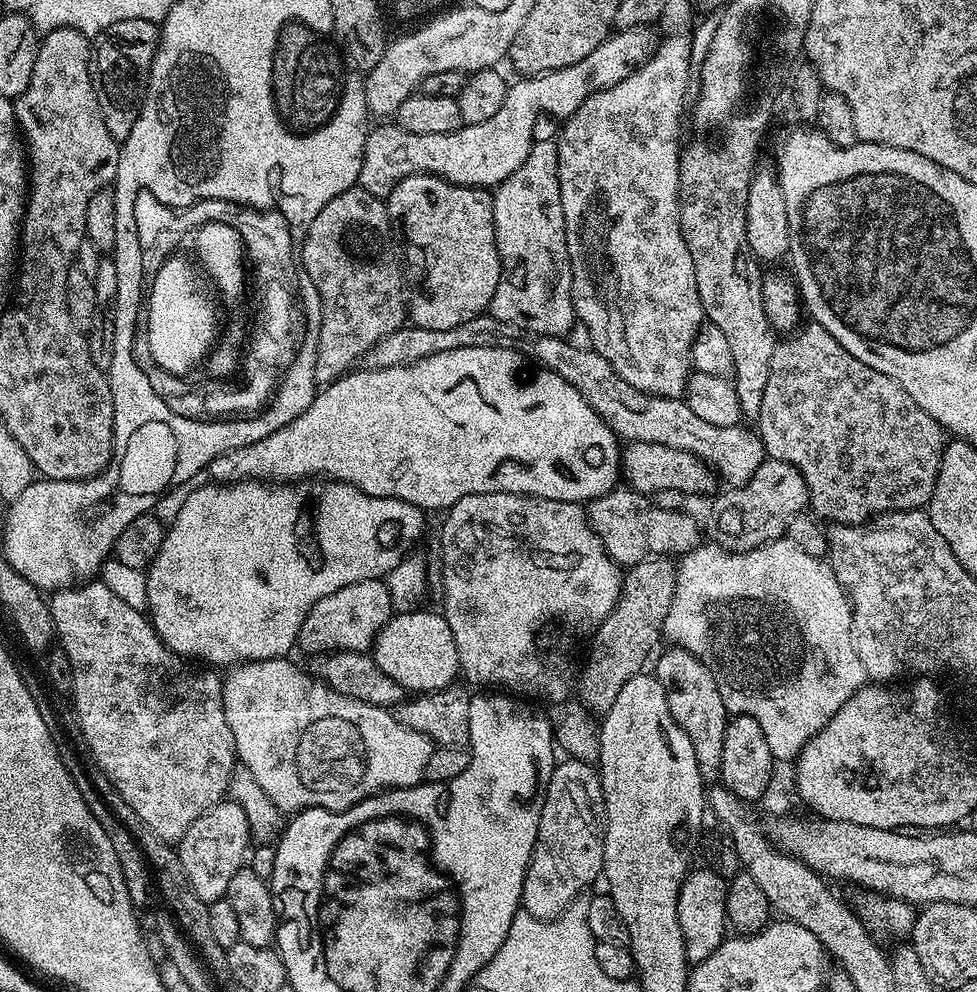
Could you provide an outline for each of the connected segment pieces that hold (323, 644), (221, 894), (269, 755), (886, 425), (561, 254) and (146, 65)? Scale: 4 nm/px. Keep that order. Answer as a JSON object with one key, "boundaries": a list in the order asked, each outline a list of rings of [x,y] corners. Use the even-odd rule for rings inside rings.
{"boundaries":[[[[384,580],[354,582],[350,586],[342,586],[342,590],[334,590],[334,594],[313,606],[302,622],[298,644],[311,654],[368,652],[385,622],[393,615],[390,590]]],[[[231,798],[219,800],[214,807],[206,810],[206,814],[202,814],[202,818],[198,818],[198,822],[194,822],[194,826],[190,826],[190,830],[186,830],[184,837],[178,841],[180,861],[194,894],[201,902],[210,905],[227,897],[230,878],[234,878],[234,874],[238,874],[238,870],[245,867],[246,857],[250,852],[251,835],[252,831],[246,822],[246,810],[242,810],[242,806],[238,806]]],[[[281,658],[279,660],[249,660],[241,662],[227,669],[223,677],[224,682],[224,709],[226,710],[226,722],[230,722],[230,734],[234,734],[234,746],[236,747],[236,759],[262,786],[262,790],[279,808],[281,813],[295,814],[304,811],[305,808],[321,808],[331,812],[344,812],[350,806],[362,802],[371,796],[377,796],[380,792],[386,792],[390,788],[412,788],[424,780],[426,762],[430,762],[432,739],[428,736],[418,734],[418,730],[406,730],[402,722],[398,722],[392,716],[391,711],[378,706],[370,706],[366,702],[358,702],[358,698],[350,698],[346,694],[338,694],[329,684],[317,680],[311,671],[299,668],[292,658]]],[[[815,322],[805,323],[799,330],[793,331],[791,335],[777,343],[774,358],[770,358],[770,374],[766,378],[766,390],[762,393],[758,435],[764,443],[765,453],[771,459],[790,462],[790,466],[800,471],[808,487],[811,511],[821,521],[828,520],[829,525],[866,524],[869,520],[889,512],[911,512],[923,509],[934,494],[934,482],[938,478],[946,443],[946,433],[940,423],[930,418],[930,414],[926,414],[926,410],[922,410],[922,406],[918,406],[918,402],[914,402],[914,398],[910,398],[910,394],[906,394],[906,390],[902,390],[902,386],[894,382],[894,378],[886,374],[878,374],[878,370],[866,366],[866,362],[858,362],[858,358],[854,358],[850,350],[846,350],[821,324]]],[[[555,139],[540,140],[533,143],[530,154],[526,154],[526,162],[510,174],[501,184],[497,184],[492,192],[492,209],[494,210],[494,242],[498,246],[498,258],[500,259],[500,281],[498,290],[494,290],[490,315],[506,322],[513,330],[519,330],[524,334],[533,336],[558,336],[567,337],[573,323],[577,321],[574,302],[572,301],[572,271],[570,270],[570,250],[566,246],[566,218],[562,214],[562,190],[558,178],[558,143]]],[[[129,18],[127,22],[106,26],[106,30],[99,32],[91,41],[91,45],[92,81],[94,94],[98,94],[98,106],[102,106],[102,122],[106,122],[106,130],[110,130],[117,142],[123,142],[130,138],[130,130],[134,130],[134,122],[144,102],[150,66],[160,45],[160,29],[142,18]]]]}

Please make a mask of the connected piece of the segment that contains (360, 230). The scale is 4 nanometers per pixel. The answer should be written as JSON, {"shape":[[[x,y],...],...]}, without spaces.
{"shape":[[[354,187],[346,190],[342,194],[338,194],[338,198],[330,198],[330,202],[326,202],[326,206],[322,206],[322,210],[318,210],[318,218],[314,218],[314,222],[310,222],[308,233],[305,234],[300,245],[300,262],[302,265],[303,275],[306,277],[307,283],[314,286],[314,290],[318,290],[318,298],[320,299],[320,329],[318,330],[318,354],[316,355],[316,365],[314,366],[314,378],[317,385],[332,384],[341,376],[348,375],[361,363],[362,357],[370,351],[376,343],[382,338],[386,338],[386,334],[394,334],[399,328],[405,327],[406,324],[406,296],[404,300],[404,276],[400,273],[400,264],[396,261],[396,252],[392,249],[392,224],[393,221],[388,215],[388,205],[383,199],[374,194],[370,194],[365,188]]]}

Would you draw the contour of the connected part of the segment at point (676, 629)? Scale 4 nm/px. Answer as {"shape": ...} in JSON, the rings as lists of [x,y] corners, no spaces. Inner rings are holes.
{"shape":[[[787,538],[771,540],[768,544],[751,548],[749,552],[729,550],[719,543],[707,544],[692,552],[685,552],[679,557],[676,564],[674,600],[670,602],[670,612],[666,614],[664,636],[669,645],[682,647],[690,654],[694,654],[694,658],[701,660],[710,670],[710,674],[714,674],[718,694],[722,694],[722,702],[729,714],[749,716],[754,718],[754,722],[758,722],[758,726],[762,726],[762,734],[766,734],[766,746],[770,746],[773,761],[795,761],[806,746],[806,742],[814,738],[814,734],[818,734],[818,730],[822,730],[826,722],[830,722],[830,718],[834,718],[834,714],[838,714],[838,710],[842,710],[845,702],[866,683],[864,667],[862,662],[858,662],[858,654],[854,654],[854,646],[850,638],[852,604],[848,601],[843,586],[838,582],[832,565],[821,557],[811,556],[805,554],[803,550],[798,550],[798,546],[794,546],[794,542],[790,542]]]}

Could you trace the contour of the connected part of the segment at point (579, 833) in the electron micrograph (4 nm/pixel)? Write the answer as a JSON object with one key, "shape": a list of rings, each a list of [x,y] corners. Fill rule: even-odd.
{"shape":[[[571,758],[557,763],[544,795],[542,814],[538,822],[538,834],[530,854],[526,878],[520,899],[523,911],[539,920],[557,920],[568,907],[591,886],[601,879],[604,871],[604,814],[602,801],[604,792],[600,789],[599,771],[591,763]]]}

